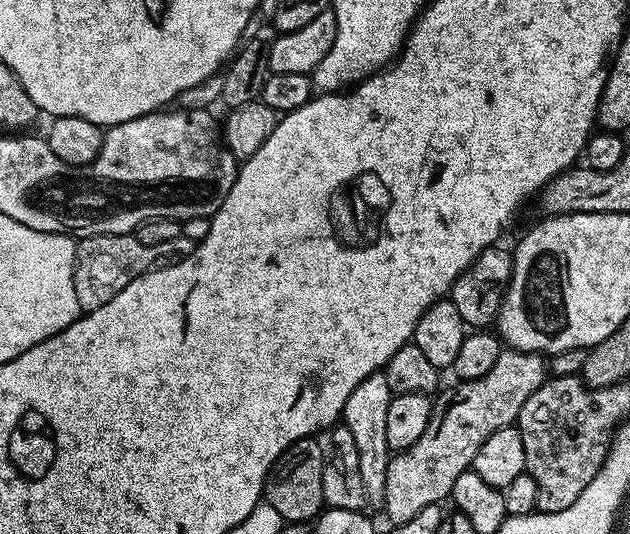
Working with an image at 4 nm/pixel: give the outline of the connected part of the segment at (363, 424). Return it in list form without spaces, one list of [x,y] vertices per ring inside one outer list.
[[[385,374],[369,375],[352,391],[352,397],[348,397],[348,405],[344,405],[341,417],[348,433],[352,433],[356,440],[356,454],[360,457],[360,477],[364,480],[367,504],[376,509],[381,508],[384,501],[384,485],[388,482],[388,465],[392,454],[386,430],[391,398]]]

